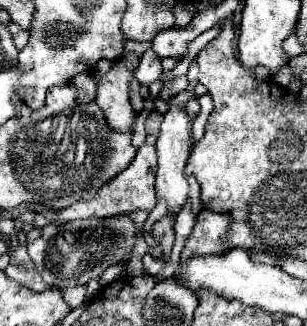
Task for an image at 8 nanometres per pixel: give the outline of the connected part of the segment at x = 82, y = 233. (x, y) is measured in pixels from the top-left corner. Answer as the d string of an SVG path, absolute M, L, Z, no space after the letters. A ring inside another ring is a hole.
M123 217L113 219L77 219L65 225L49 223L45 227L33 227L27 233L27 249L43 281L51 287L75 287L87 285L89 279L99 277L109 265L117 263L131 253L135 243L133 221Z

